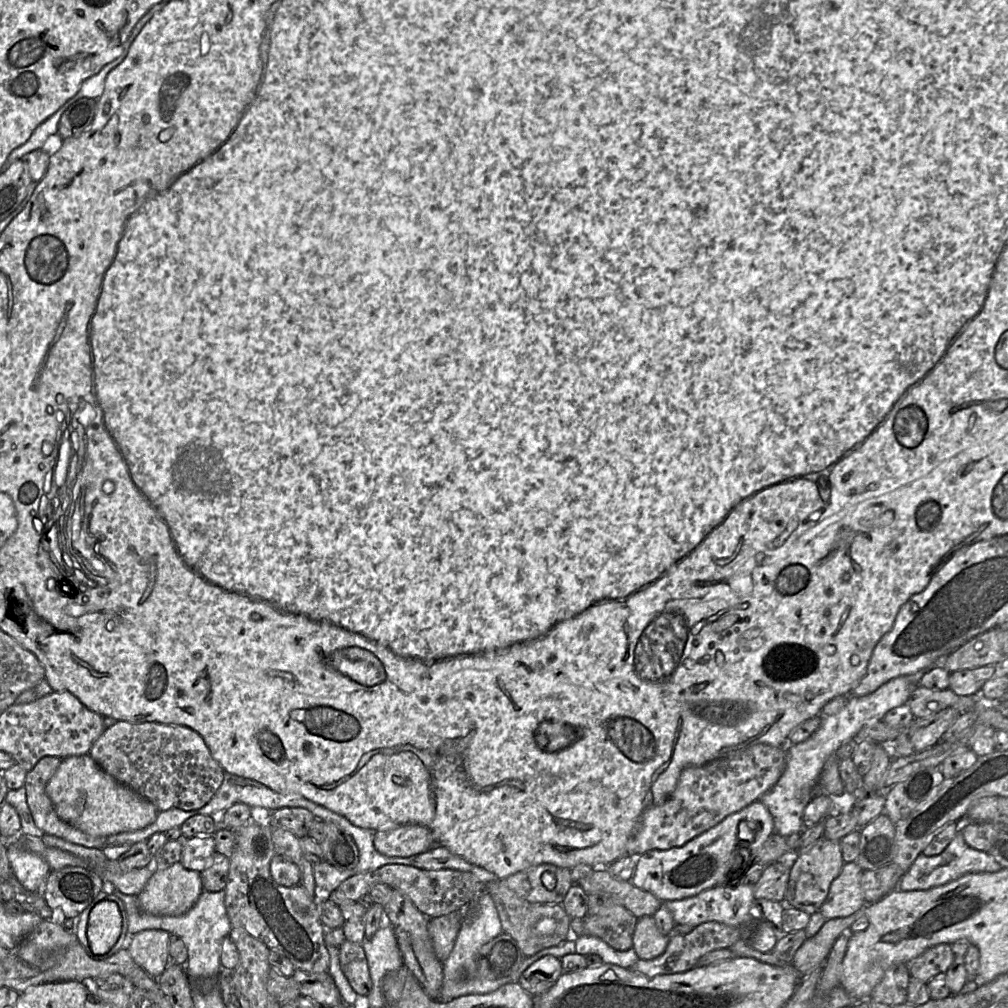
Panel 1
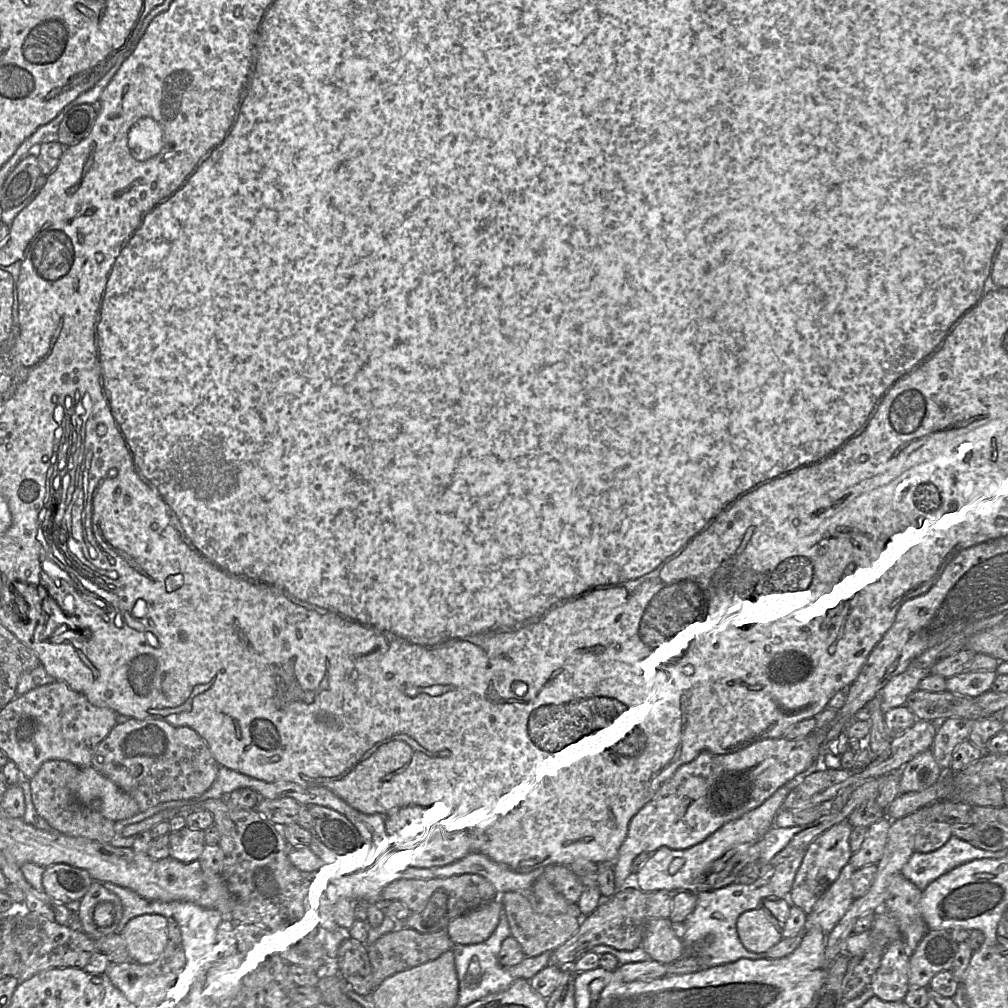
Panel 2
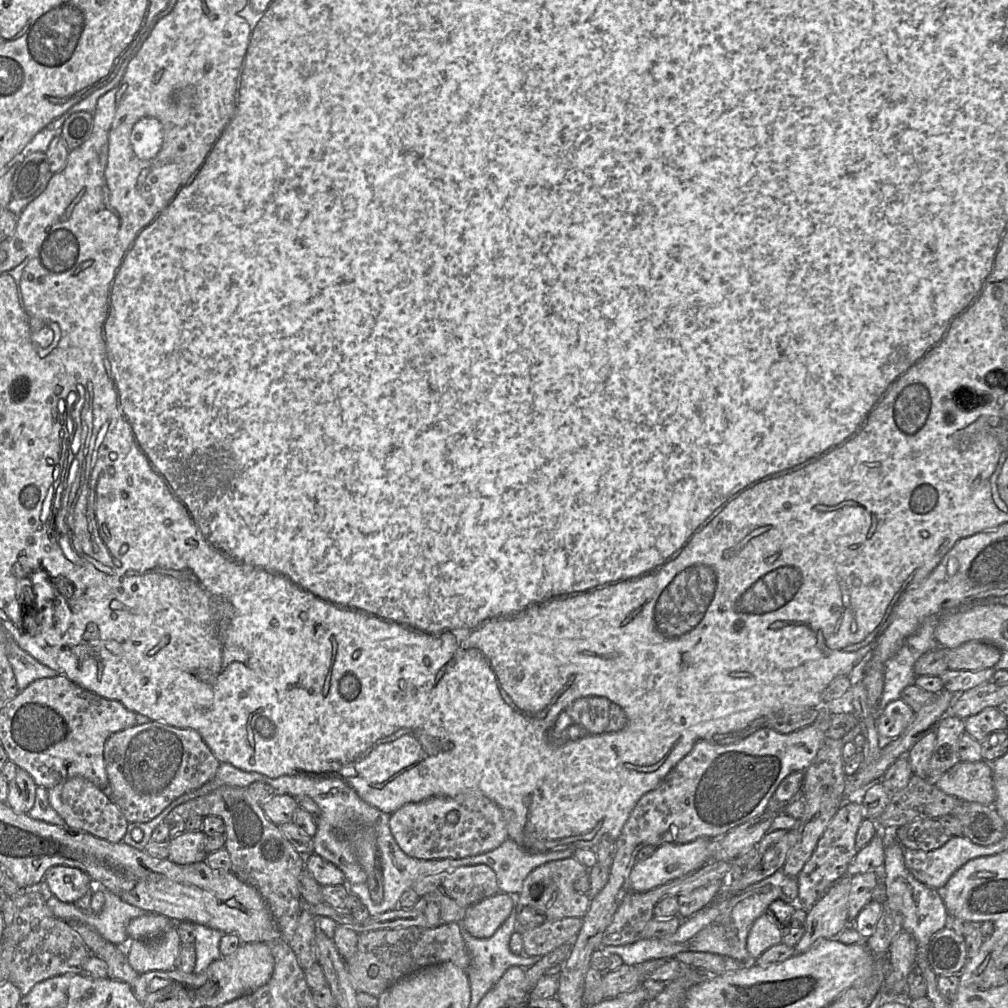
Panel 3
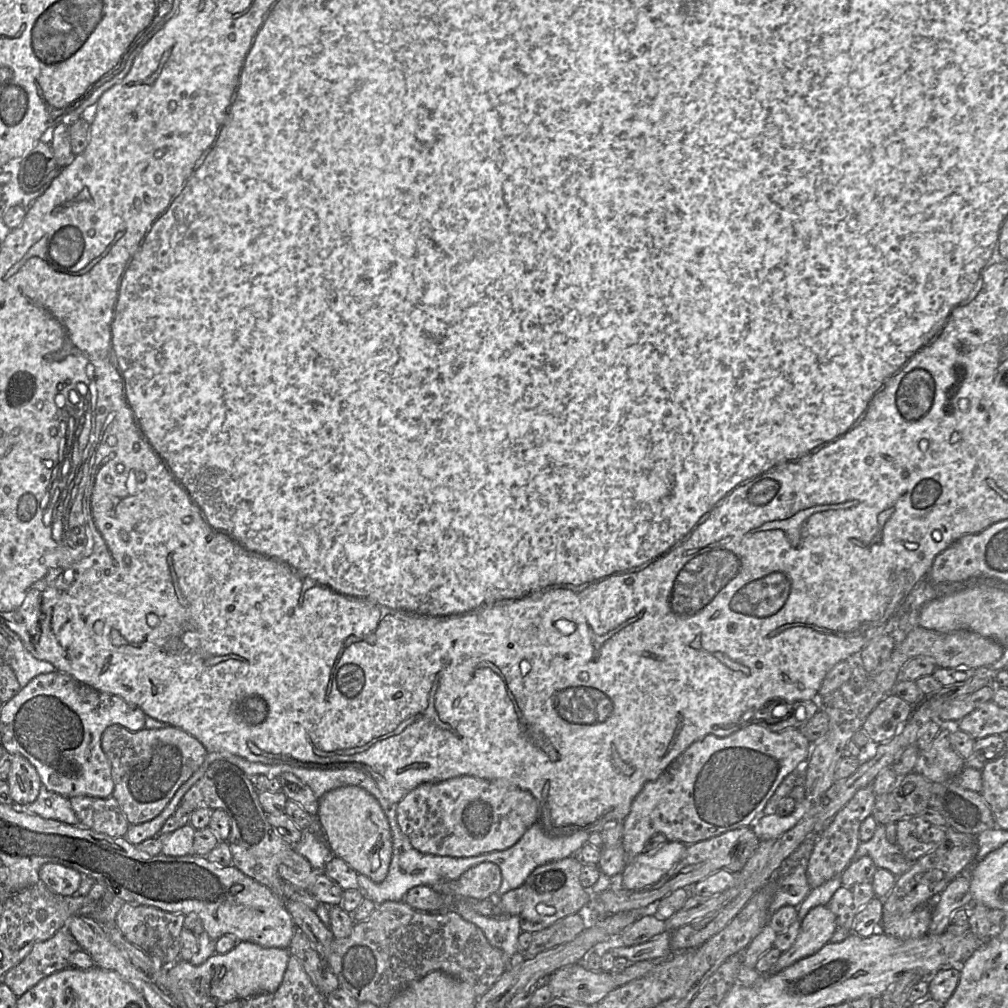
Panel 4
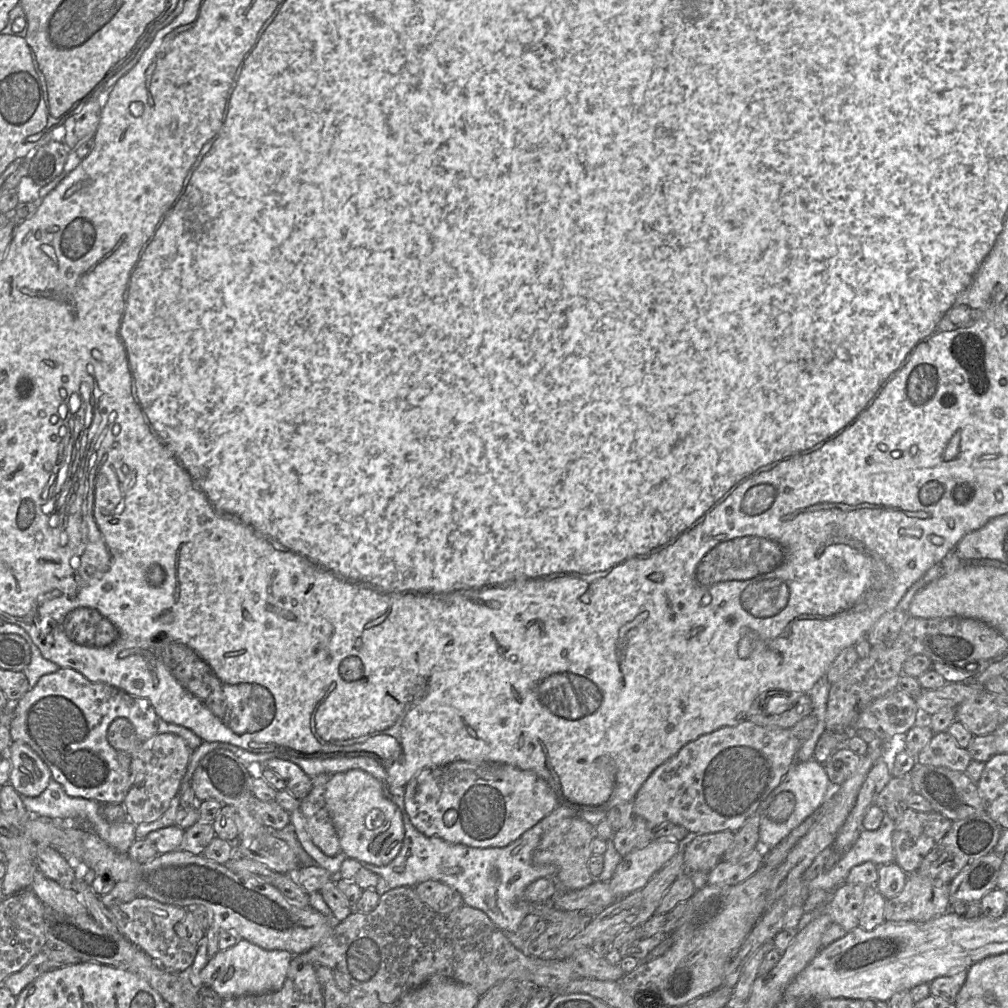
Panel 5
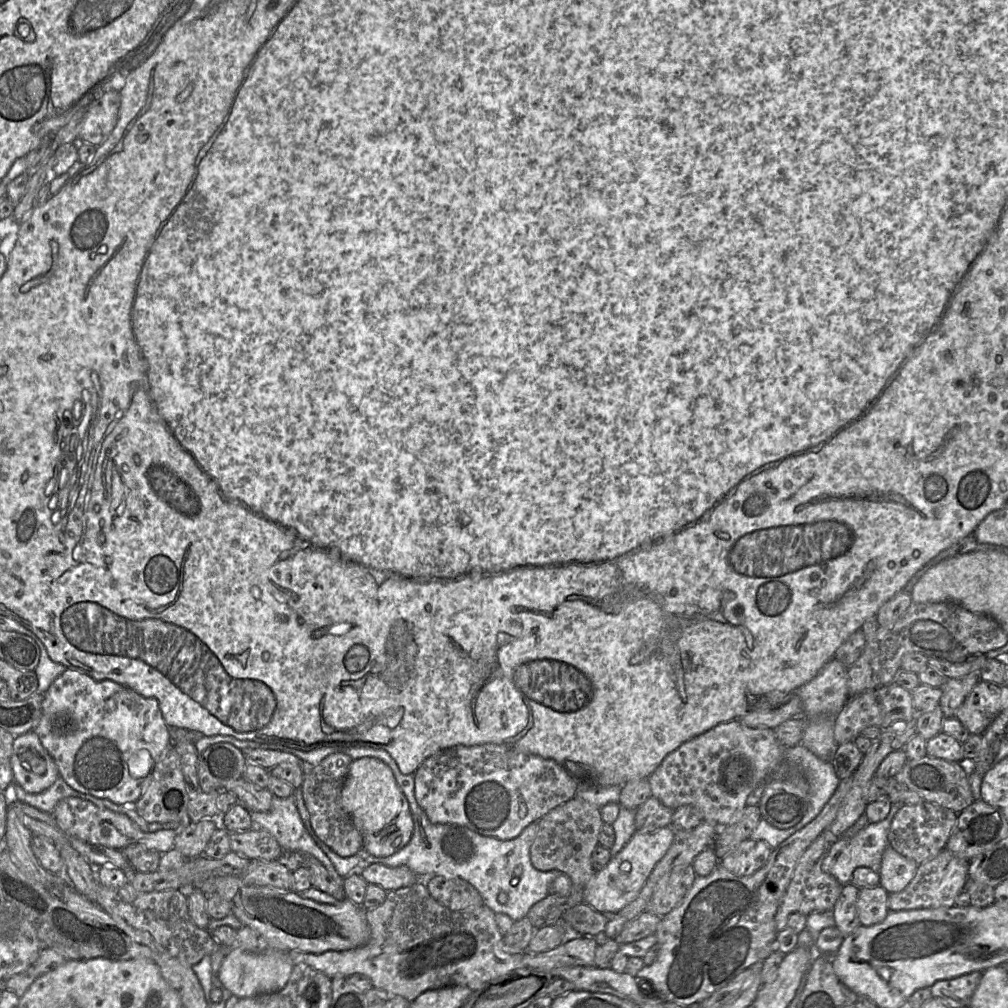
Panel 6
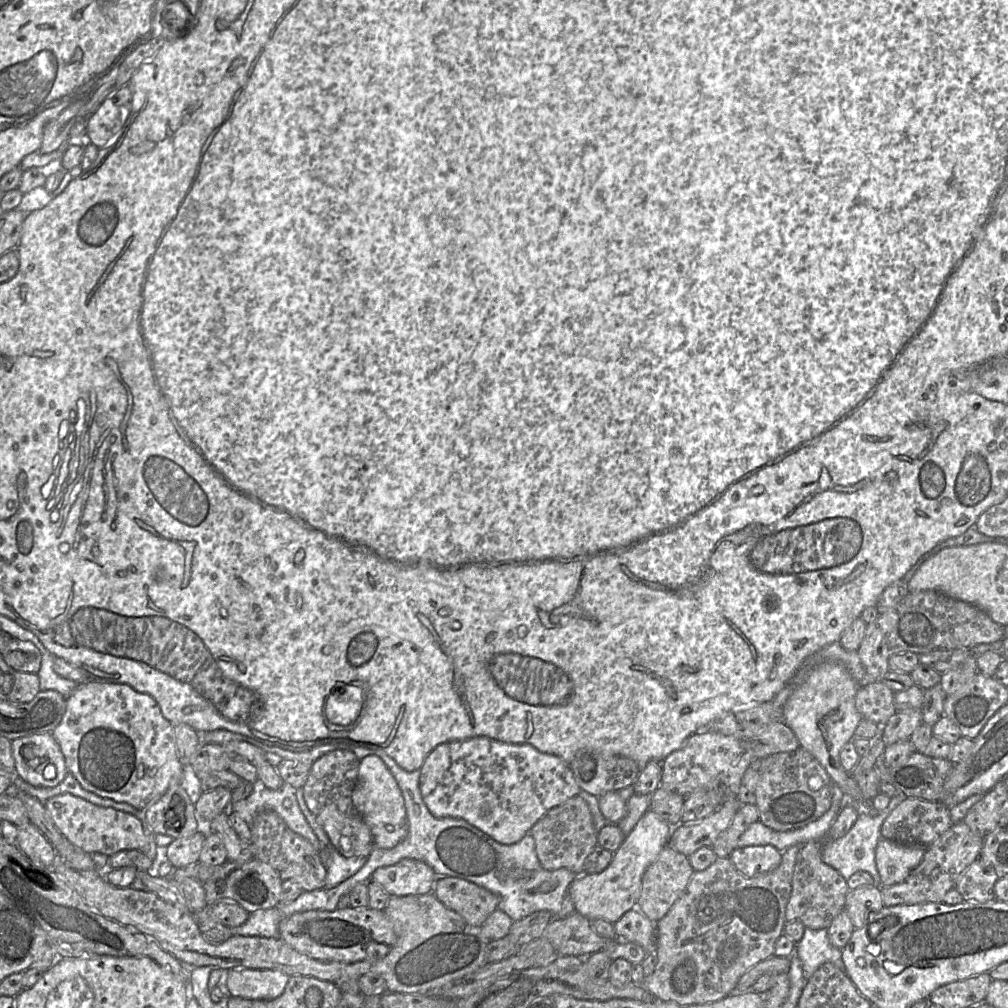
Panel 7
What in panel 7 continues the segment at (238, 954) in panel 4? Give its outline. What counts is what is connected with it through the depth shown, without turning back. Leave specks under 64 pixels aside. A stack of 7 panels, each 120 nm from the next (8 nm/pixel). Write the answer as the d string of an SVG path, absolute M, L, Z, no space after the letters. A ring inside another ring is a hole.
M235 968L227 971L226 986L232 997L273 1000L282 995L289 978L278 970Z

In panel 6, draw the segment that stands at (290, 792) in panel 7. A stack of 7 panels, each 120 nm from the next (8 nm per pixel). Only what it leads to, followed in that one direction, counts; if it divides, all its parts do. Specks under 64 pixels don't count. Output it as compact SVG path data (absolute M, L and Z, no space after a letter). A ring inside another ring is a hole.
M273 794L271 807L268 811L250 811L250 816L254 827L264 829L272 834L277 839L284 852L307 853L314 856L323 864L328 873L332 876L333 880L335 880L338 884L343 884L342 877L338 875L327 855L321 850L321 848L319 848L311 834L305 828L298 812L293 794L286 798L280 798Z

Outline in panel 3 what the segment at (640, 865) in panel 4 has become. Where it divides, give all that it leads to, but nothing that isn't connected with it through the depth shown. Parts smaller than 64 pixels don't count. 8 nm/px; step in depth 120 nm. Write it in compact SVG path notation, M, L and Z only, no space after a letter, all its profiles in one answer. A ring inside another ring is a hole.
M700 837L688 843L658 846L649 857L633 865L630 872L631 890L648 891L702 867L710 861L710 841ZM674 863L676 869L668 872L668 866Z

